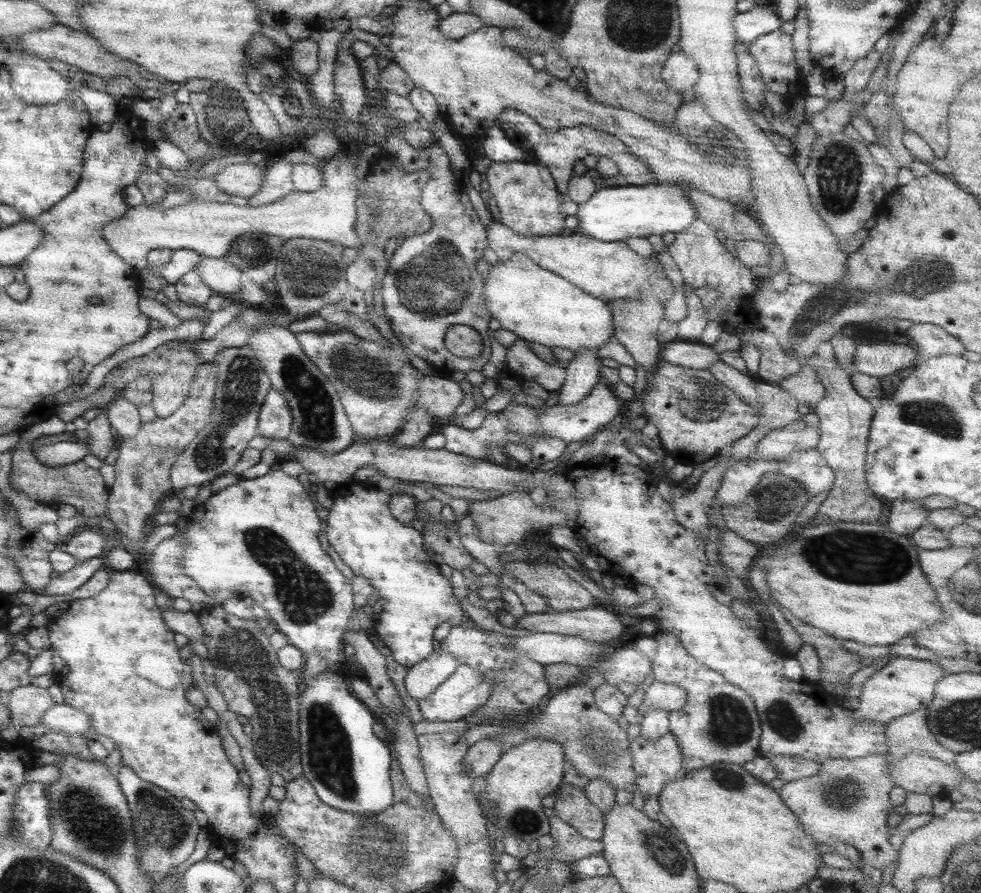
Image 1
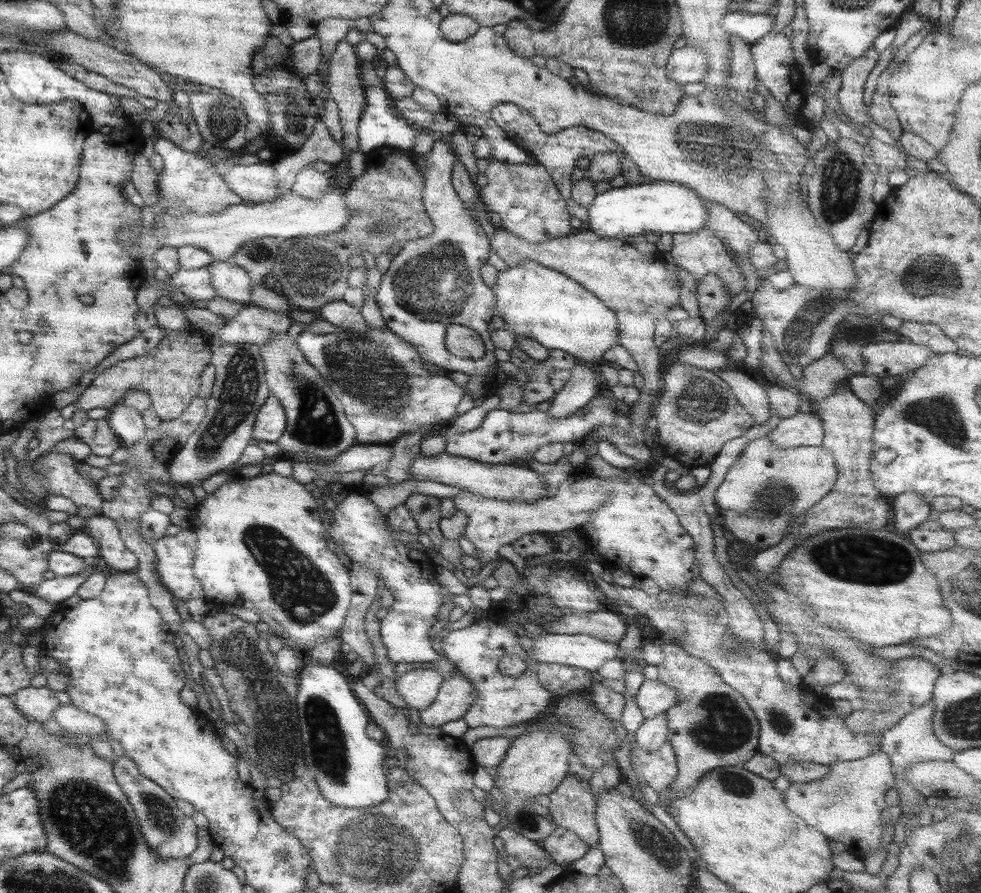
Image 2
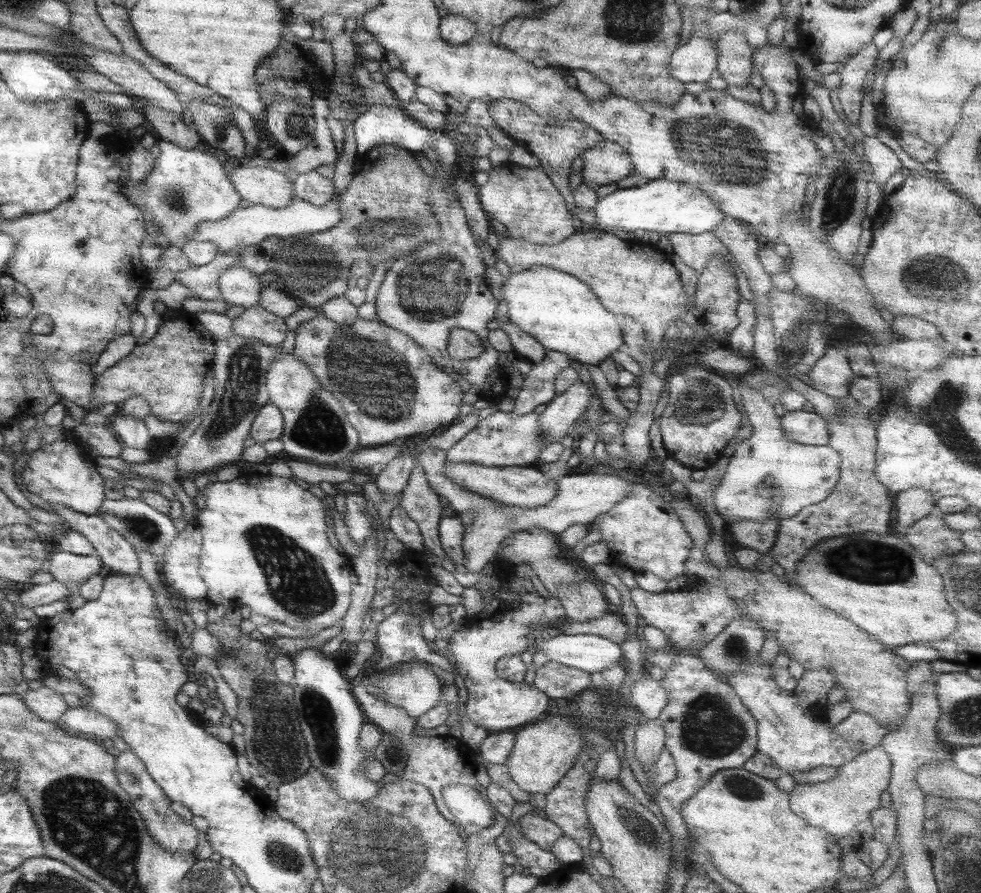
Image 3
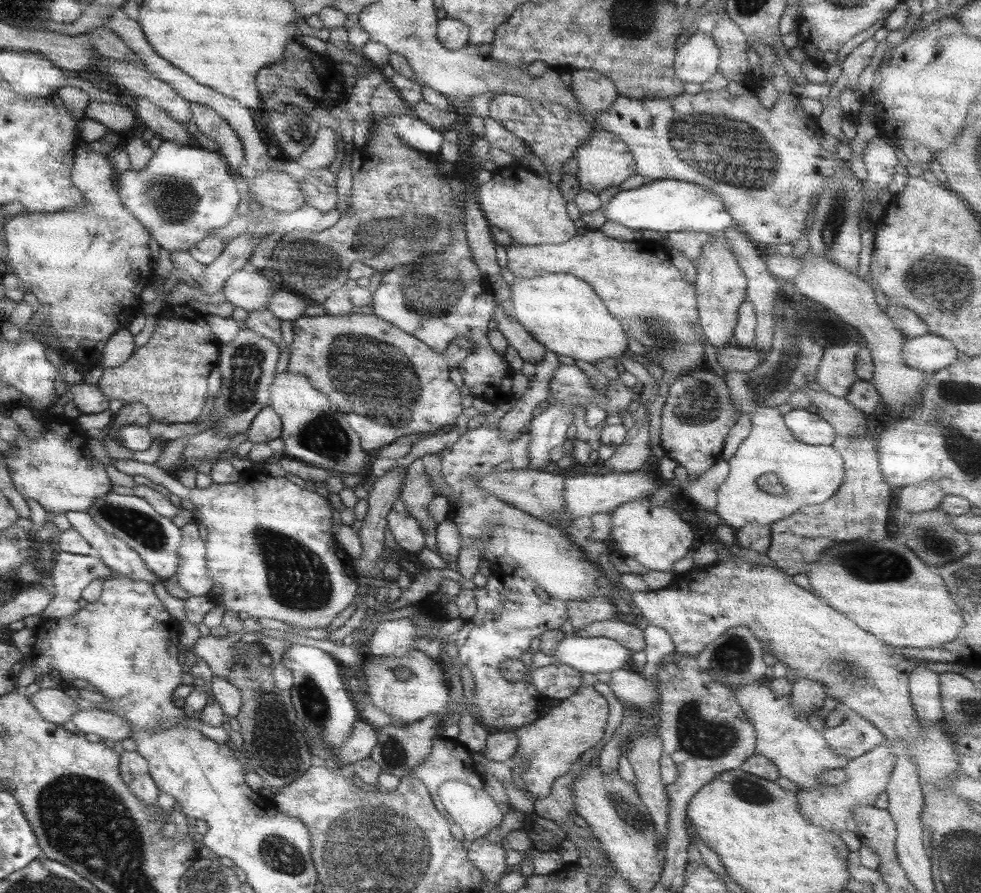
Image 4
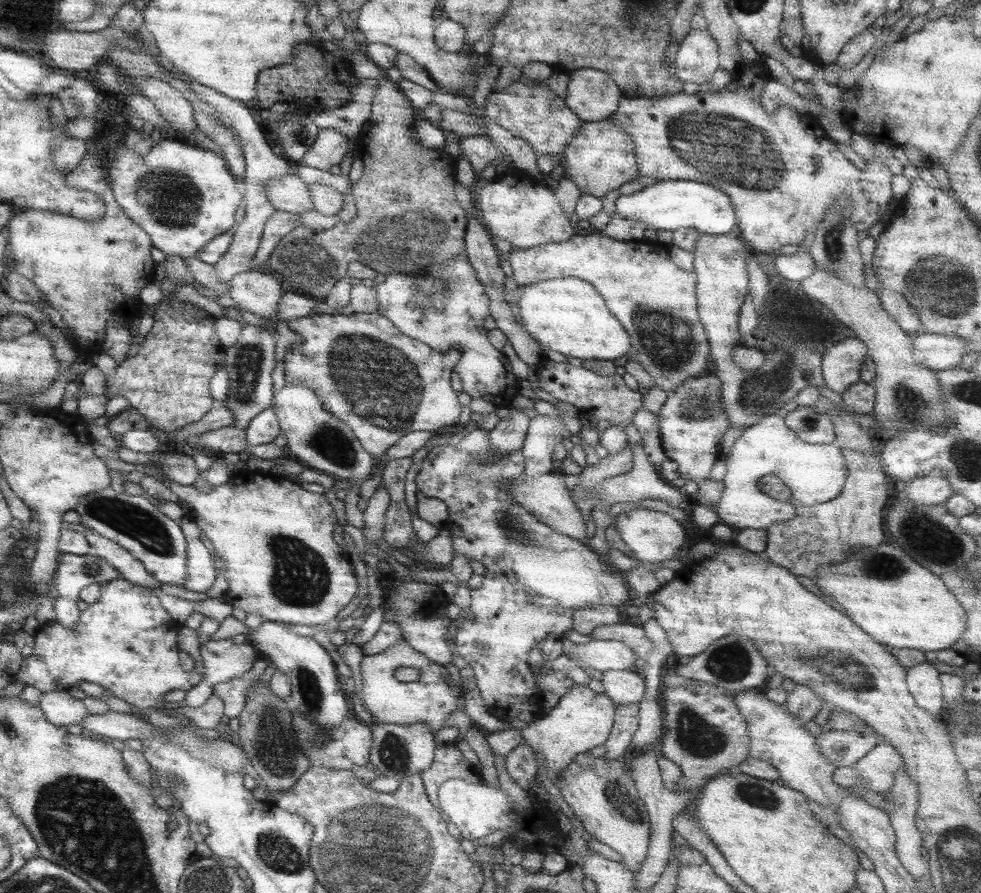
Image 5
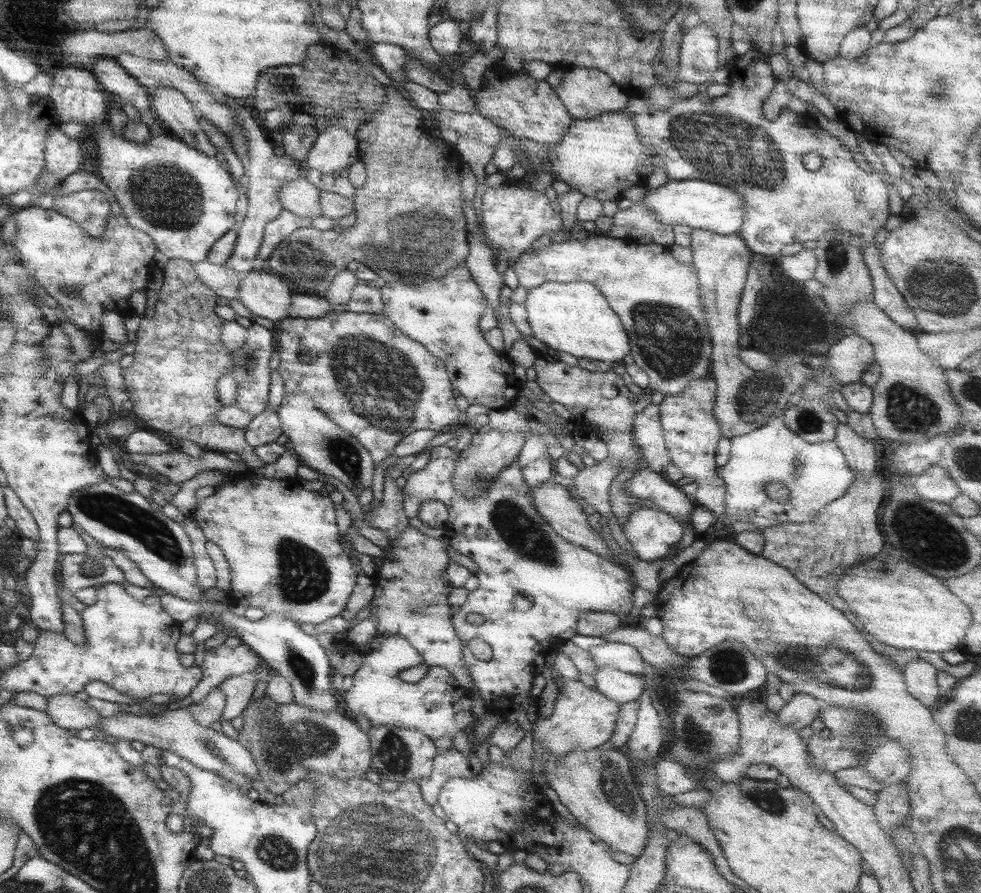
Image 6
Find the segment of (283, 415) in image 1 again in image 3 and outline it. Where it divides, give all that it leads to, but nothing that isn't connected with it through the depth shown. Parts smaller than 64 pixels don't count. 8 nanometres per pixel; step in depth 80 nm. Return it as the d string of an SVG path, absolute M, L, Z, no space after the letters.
M267 402L256 412L247 437L260 444L272 441L281 436L282 426L283 419L279 409Z

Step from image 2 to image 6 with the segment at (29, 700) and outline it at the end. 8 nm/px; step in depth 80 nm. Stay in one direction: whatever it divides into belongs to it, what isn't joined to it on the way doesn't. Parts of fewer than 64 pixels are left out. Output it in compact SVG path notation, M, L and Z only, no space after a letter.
M58 694L46 699L45 712L59 728L68 731L93 729L100 724L100 716L95 709L74 695Z

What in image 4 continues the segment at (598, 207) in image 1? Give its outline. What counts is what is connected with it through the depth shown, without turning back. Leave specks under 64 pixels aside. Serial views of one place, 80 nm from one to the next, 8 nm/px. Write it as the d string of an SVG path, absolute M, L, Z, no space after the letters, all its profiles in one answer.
M655 179L650 184L642 184L637 188L619 190L605 205L601 205L599 209L604 212L606 221L616 222L621 224L621 226L638 231L655 230L662 237L668 232L679 231L702 232L712 236L716 232L723 232L726 228L734 225L730 214L725 210L724 204L717 195L714 195L709 189L680 180Z

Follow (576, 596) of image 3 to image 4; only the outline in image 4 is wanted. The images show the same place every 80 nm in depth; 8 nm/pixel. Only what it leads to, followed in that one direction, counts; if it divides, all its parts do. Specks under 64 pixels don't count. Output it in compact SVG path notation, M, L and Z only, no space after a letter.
M590 596L587 600L568 602L565 608L566 618L573 630L581 630L598 621L615 620L617 614L613 603L604 600L602 596Z

